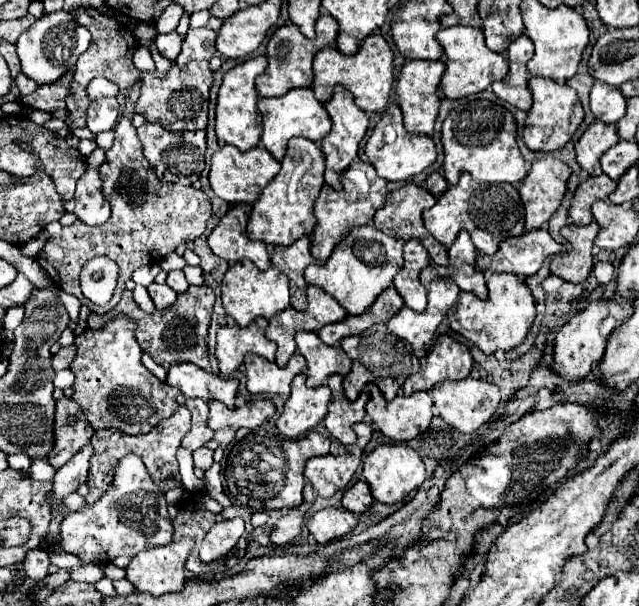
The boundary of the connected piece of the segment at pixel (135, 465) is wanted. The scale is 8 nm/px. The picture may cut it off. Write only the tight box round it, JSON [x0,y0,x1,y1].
[61,455,173,563]

